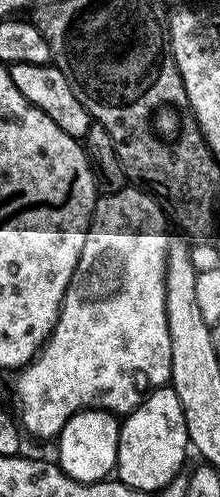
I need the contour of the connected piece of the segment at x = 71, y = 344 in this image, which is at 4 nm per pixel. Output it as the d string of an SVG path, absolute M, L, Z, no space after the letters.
M127 186L120 192L111 192L103 195L95 203L94 214L90 218L90 228L84 238L84 250L80 250L80 262L72 274L72 282L68 282L68 290L64 294L64 302L60 306L60 314L52 334L46 340L38 355L17 373L18 376L18 412L17 419L21 427L27 433L31 432L38 440L53 441L62 433L62 427L77 412L86 408L103 408L105 412L125 414L131 412L137 404L142 403L151 392L169 385L170 371L172 370L172 342L168 338L168 314L164 306L164 294L166 293L166 255L168 254L168 242L170 236L166 232L168 228L168 216L163 205L155 200L148 192L142 191L137 186Z

